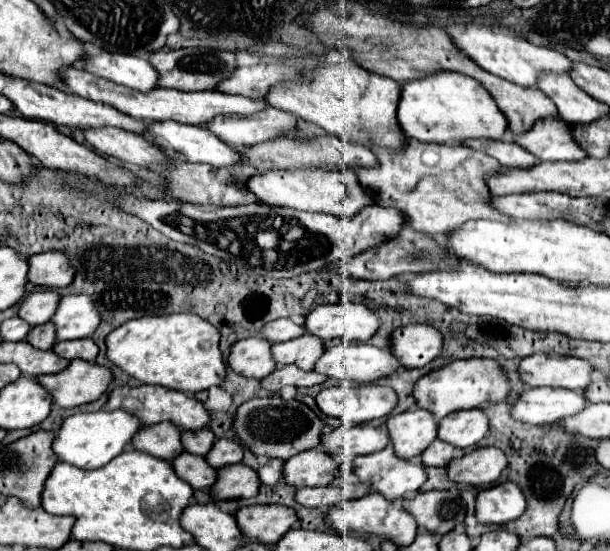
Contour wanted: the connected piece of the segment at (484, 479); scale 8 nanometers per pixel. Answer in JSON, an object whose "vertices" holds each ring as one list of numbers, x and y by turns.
{"vertices":[[479,447,465,453,459,459,451,459,447,465,447,475,455,483,483,487,499,479,507,467,507,457,495,447]]}

